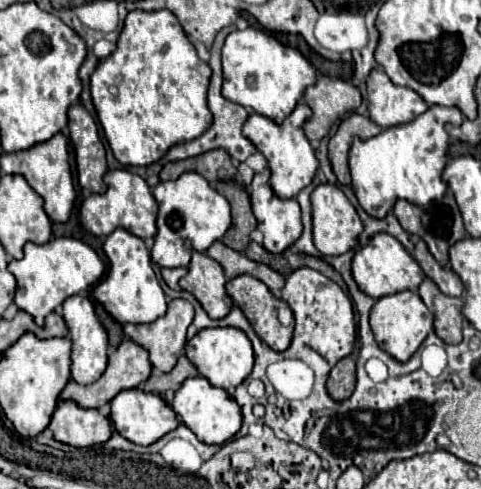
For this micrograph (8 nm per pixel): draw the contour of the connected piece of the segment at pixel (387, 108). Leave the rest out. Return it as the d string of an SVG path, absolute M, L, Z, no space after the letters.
M379 68L371 70L371 76L367 78L367 98L369 116L381 128L407 124L429 108L415 90L393 84Z

